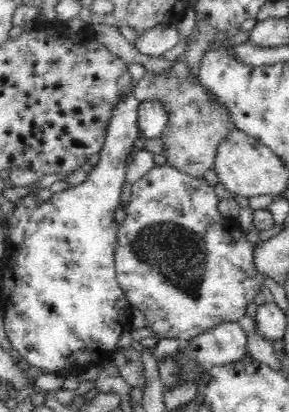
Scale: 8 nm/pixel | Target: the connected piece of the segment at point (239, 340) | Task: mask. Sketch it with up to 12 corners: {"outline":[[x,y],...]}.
{"outline":[[237,321],[219,324],[184,345],[208,372],[249,355]]}

